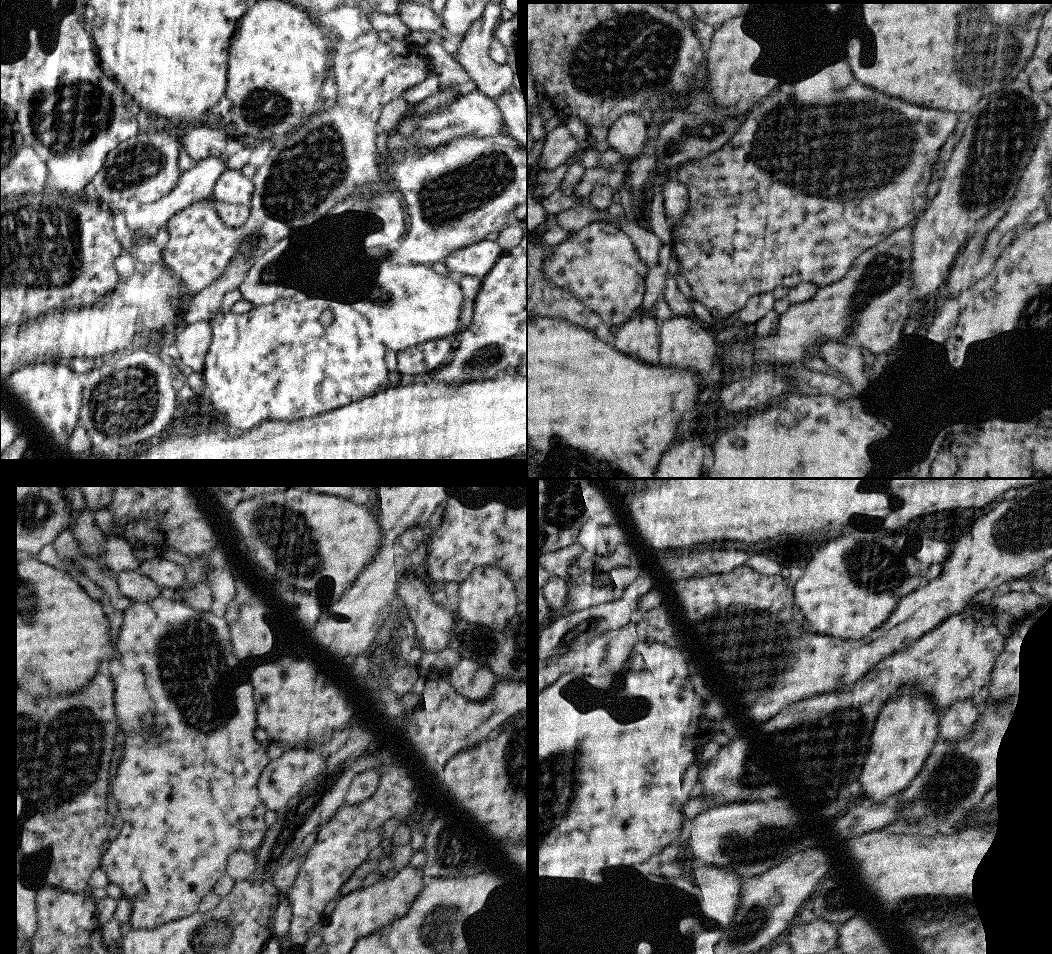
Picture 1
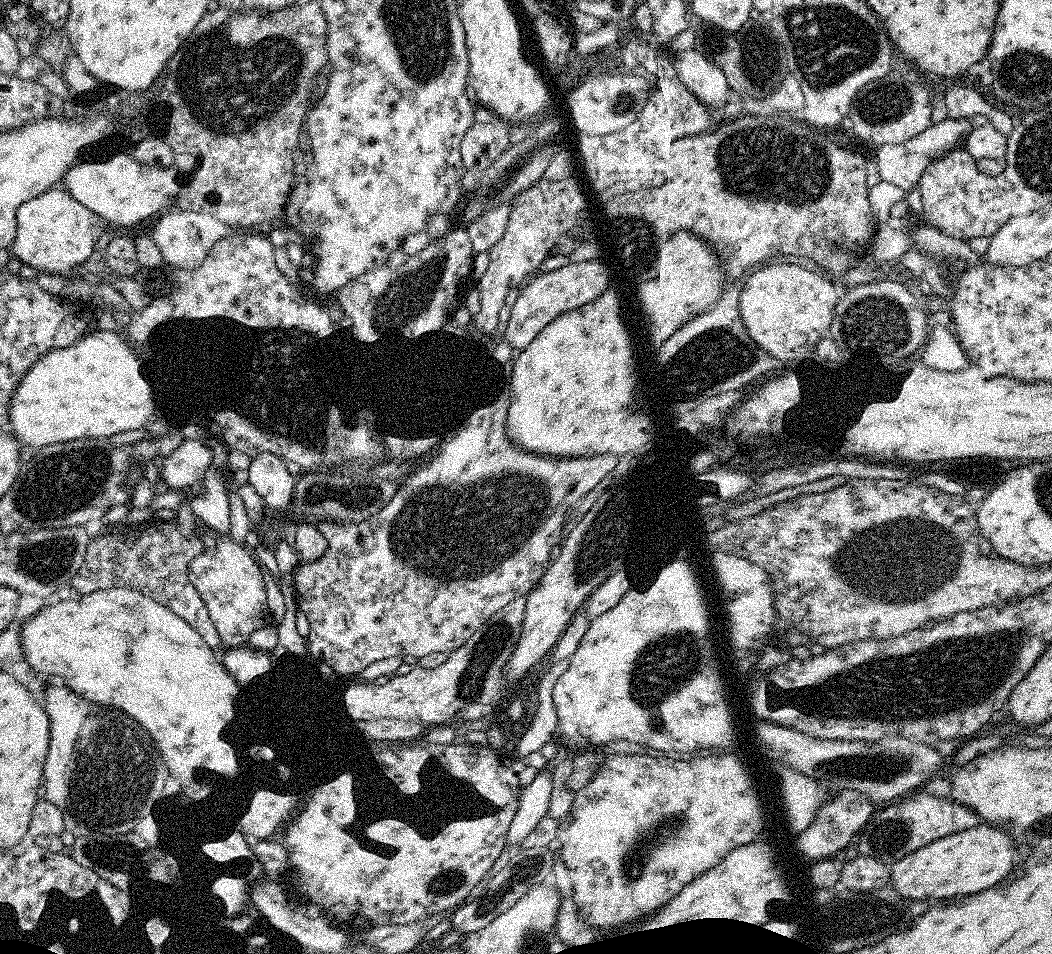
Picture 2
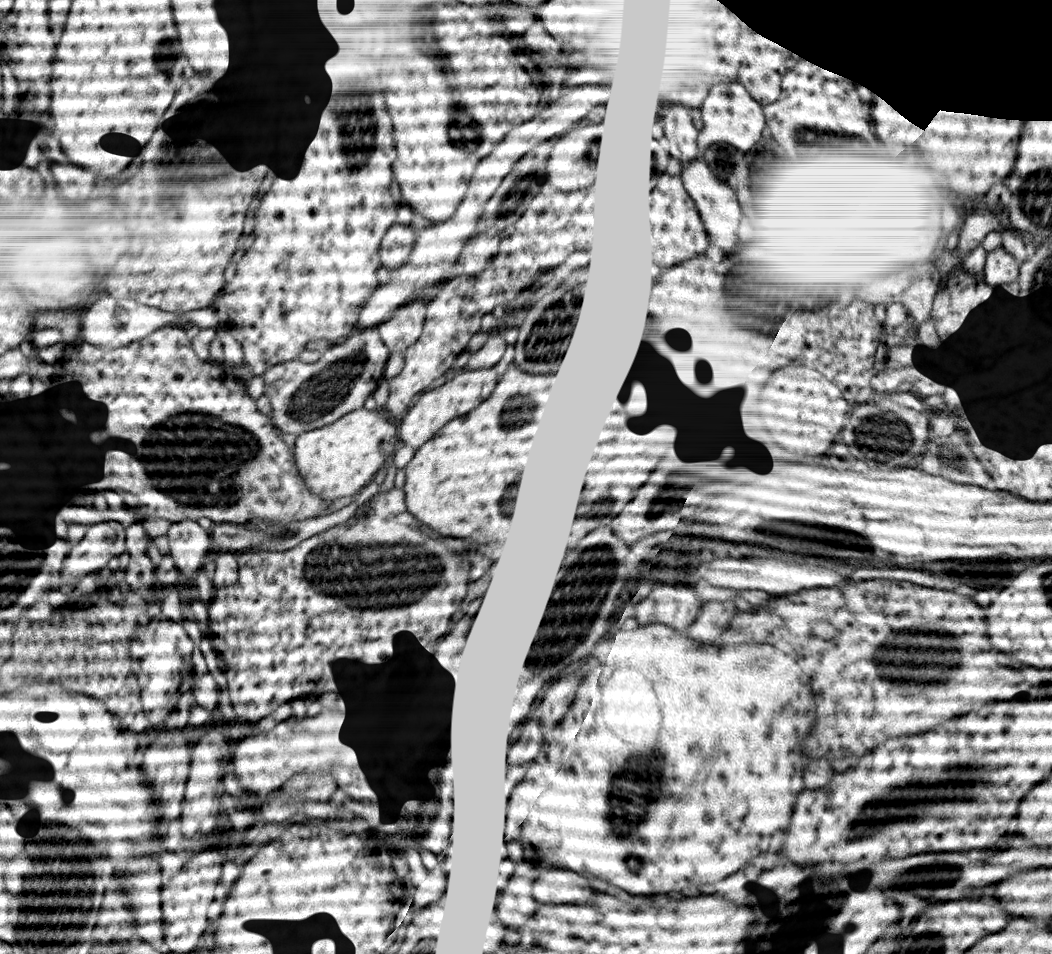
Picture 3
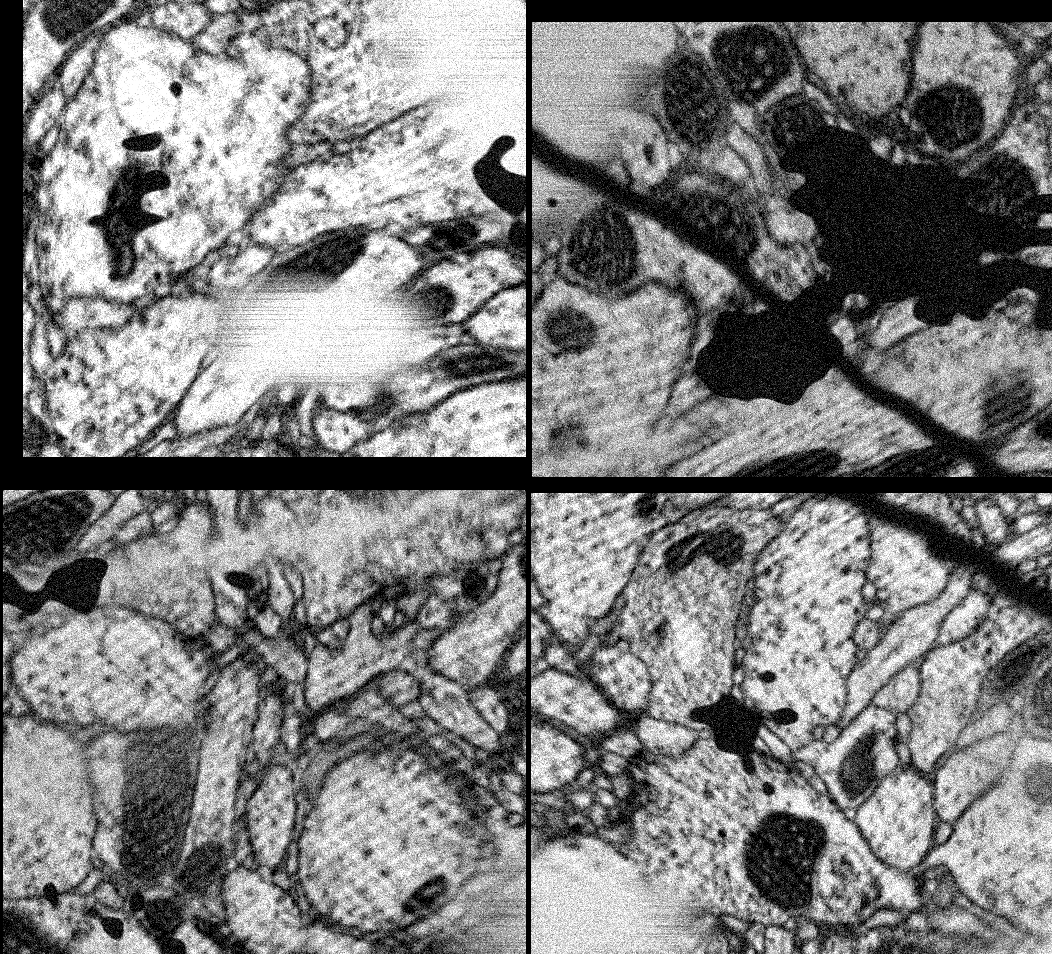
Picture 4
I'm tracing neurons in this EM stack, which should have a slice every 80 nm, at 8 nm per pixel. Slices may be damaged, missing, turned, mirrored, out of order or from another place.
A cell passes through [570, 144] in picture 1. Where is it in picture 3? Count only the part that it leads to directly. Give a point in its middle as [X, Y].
[104, 543]

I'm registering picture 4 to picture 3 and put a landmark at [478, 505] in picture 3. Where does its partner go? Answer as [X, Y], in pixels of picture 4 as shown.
[1030, 884]

